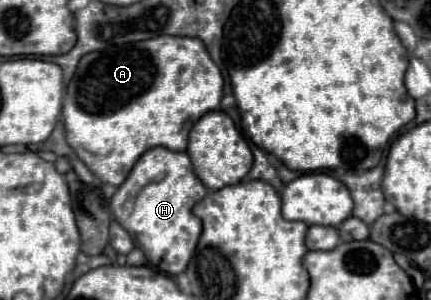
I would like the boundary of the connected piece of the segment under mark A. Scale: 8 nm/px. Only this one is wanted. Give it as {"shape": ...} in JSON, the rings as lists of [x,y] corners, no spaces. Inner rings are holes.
{"shape":[[[160,35],[124,47],[108,47],[104,51],[88,53],[80,59],[78,71],[64,95],[62,115],[66,141],[84,165],[102,179],[102,183],[118,187],[148,149],[168,147],[172,151],[186,151],[188,133],[194,121],[220,107],[222,87],[224,79],[218,65],[210,59],[206,45],[196,37]]]}

